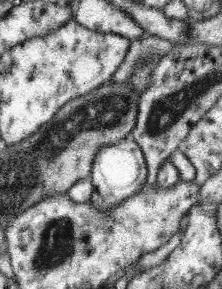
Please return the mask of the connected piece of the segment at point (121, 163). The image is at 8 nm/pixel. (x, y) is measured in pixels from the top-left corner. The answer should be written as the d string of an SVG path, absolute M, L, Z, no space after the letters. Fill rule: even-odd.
M132 132L120 139L113 145L99 149L93 165L91 165L91 182L95 186L95 191L91 193L91 203L99 210L111 210L115 206L121 205L125 198L133 197L133 194L140 193L141 185L145 185L147 181L147 168L145 160L141 153L140 144L134 139Z

